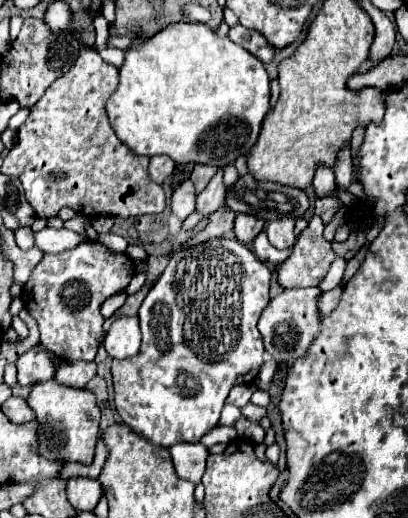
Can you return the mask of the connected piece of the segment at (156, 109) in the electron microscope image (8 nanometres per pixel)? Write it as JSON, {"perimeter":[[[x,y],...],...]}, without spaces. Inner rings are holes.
{"perimeter":[[[178,22],[162,28],[154,36],[146,38],[138,48],[128,48],[124,64],[118,68],[118,88],[112,92],[112,96],[106,102],[106,114],[110,120],[110,126],[114,128],[116,136],[134,152],[134,154],[144,154],[144,156],[156,156],[156,154],[166,154],[178,164],[212,164],[212,166],[228,166],[234,164],[236,158],[246,156],[250,148],[256,144],[256,138],[260,134],[260,126],[264,116],[270,110],[270,78],[264,68],[264,64],[252,56],[248,50],[244,50],[240,44],[234,44],[228,36],[220,38],[214,30],[210,30],[206,24],[194,24],[194,22]]]}

